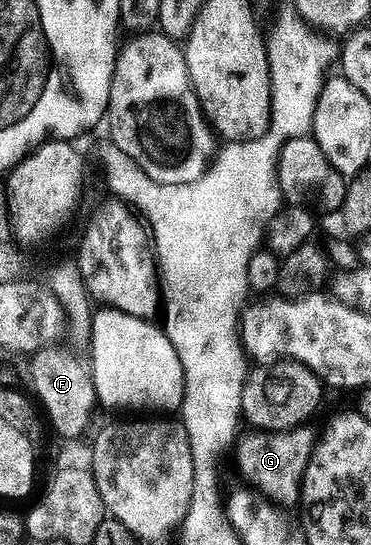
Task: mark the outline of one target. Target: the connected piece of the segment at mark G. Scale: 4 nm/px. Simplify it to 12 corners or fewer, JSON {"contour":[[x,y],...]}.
{"contour":[[308,427],[237,438],[259,494],[297,506],[316,440]]}

